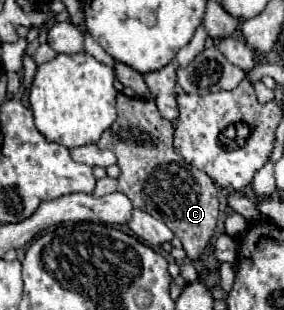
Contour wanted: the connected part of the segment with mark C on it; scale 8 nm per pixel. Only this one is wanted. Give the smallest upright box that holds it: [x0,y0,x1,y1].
[96,94,218,260]

